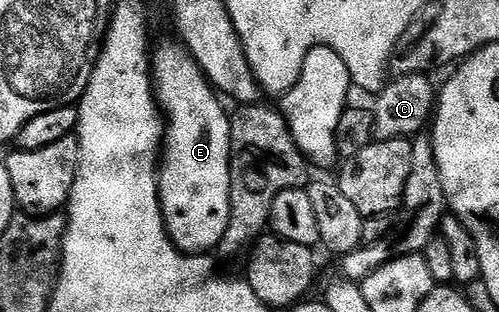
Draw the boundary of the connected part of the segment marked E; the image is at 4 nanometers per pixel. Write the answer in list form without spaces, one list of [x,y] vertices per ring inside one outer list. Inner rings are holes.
[[[180,42],[165,43],[151,55],[151,74],[157,105],[164,123],[163,154],[159,159],[157,191],[161,194],[161,212],[173,244],[190,255],[209,253],[220,244],[231,213],[231,129],[230,116],[221,108],[222,100],[212,83],[201,72]]]

